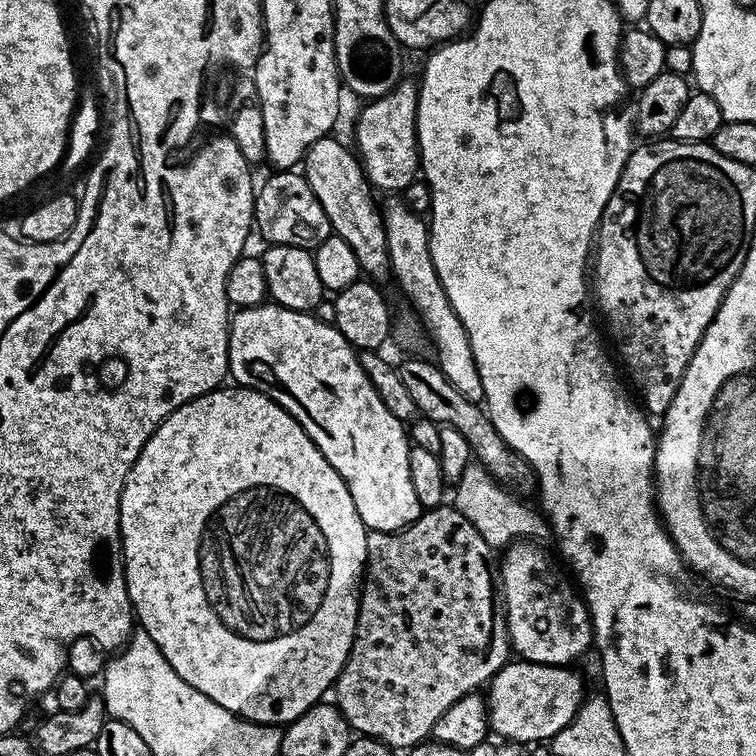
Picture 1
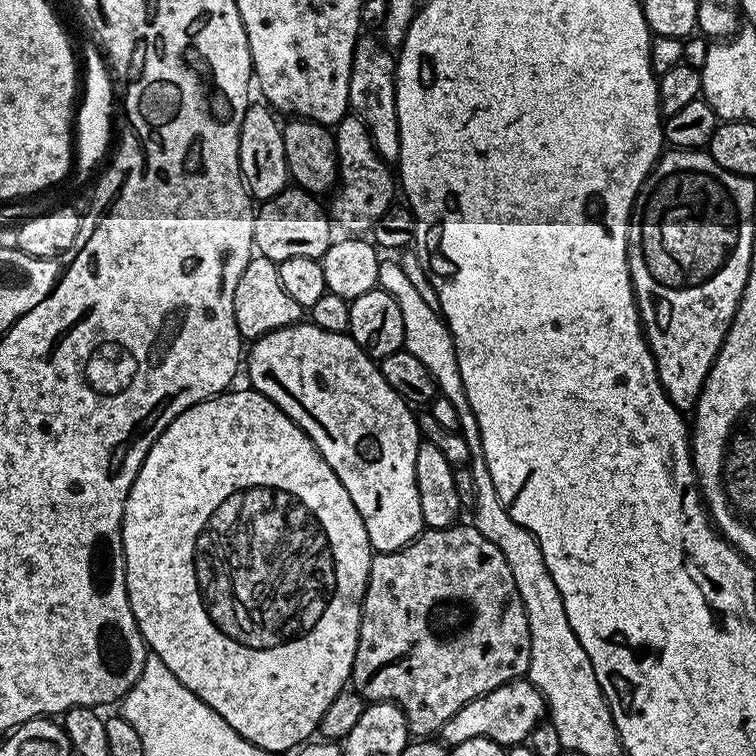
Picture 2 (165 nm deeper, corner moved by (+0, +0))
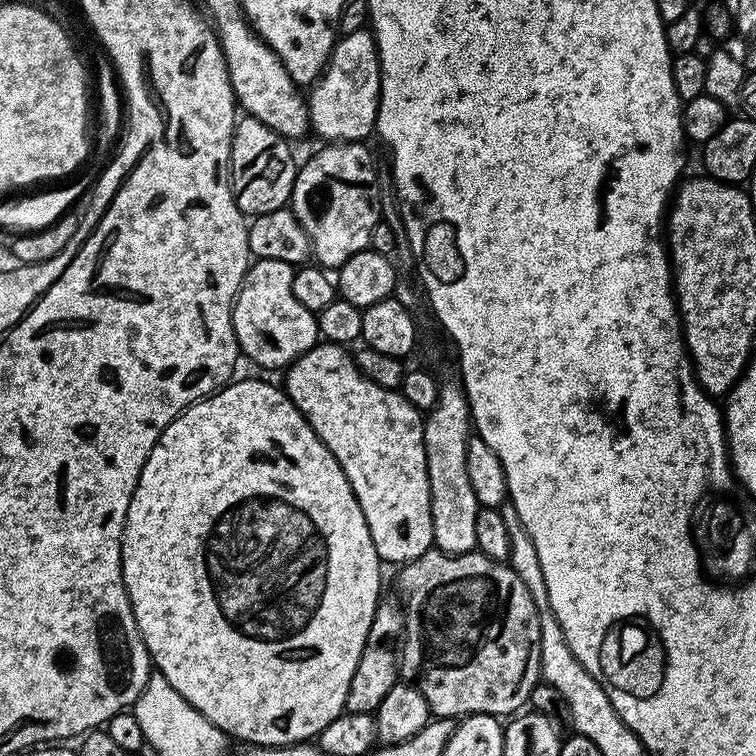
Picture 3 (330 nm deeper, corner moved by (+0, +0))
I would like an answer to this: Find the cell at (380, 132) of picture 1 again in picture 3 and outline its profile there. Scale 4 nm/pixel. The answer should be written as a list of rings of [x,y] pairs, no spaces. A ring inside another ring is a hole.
[[[328,142],[321,152],[314,153],[296,169],[290,207],[310,238],[315,263],[325,270],[339,270],[351,256],[365,251],[372,243],[374,226],[381,223],[380,181],[368,146],[364,142]]]

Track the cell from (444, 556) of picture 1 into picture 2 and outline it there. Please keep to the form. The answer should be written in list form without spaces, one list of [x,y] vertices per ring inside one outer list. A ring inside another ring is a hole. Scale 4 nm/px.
[[[457,522],[450,528],[429,528],[411,540],[405,548],[393,552],[377,552],[372,557],[372,565],[368,571],[368,585],[364,591],[362,615],[360,617],[360,633],[358,646],[354,654],[354,666],[350,684],[354,691],[363,696],[365,701],[379,702],[389,700],[404,711],[408,720],[408,731],[416,738],[432,738],[450,717],[458,714],[466,702],[474,702],[482,694],[494,690],[511,680],[521,679],[530,666],[530,626],[526,618],[526,610],[522,606],[522,598],[518,594],[518,586],[514,586],[514,574],[510,574],[510,566],[506,566],[506,558],[502,558],[502,550],[481,534],[475,526]]]

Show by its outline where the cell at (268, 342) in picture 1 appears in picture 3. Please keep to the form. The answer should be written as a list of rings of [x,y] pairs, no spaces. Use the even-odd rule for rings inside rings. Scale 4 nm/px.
[[[318,342],[310,350],[306,350],[306,354],[288,365],[283,376],[284,391],[292,399],[294,406],[298,406],[314,434],[318,434],[330,454],[334,454],[338,466],[342,466],[354,490],[354,498],[358,498],[358,506],[362,506],[366,526],[370,526],[374,550],[380,555],[381,561],[385,565],[403,566],[426,554],[433,547],[432,503],[424,445],[424,416],[420,411],[410,406],[410,402],[406,402],[399,391],[370,382],[370,378],[360,373],[353,353],[339,344]]]

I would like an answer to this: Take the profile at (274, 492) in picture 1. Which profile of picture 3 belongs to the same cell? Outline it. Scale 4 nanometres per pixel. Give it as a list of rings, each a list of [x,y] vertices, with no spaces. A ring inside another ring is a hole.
[[[233,379],[223,388],[196,401],[186,411],[173,418],[158,438],[154,450],[150,450],[150,458],[146,458],[146,466],[142,466],[142,474],[138,478],[138,486],[130,498],[130,510],[126,514],[126,523],[124,524],[124,537],[122,538],[124,588],[128,592],[129,602],[132,603],[132,613],[144,639],[149,661],[154,665],[155,671],[161,672],[166,678],[166,682],[170,682],[170,686],[174,686],[174,690],[178,690],[178,694],[182,694],[182,698],[186,698],[186,702],[190,702],[190,706],[194,706],[194,710],[198,710],[203,716],[210,718],[210,722],[214,722],[214,726],[223,730],[225,736],[229,738],[237,736],[238,739],[245,740],[243,743],[248,746],[281,748],[283,744],[311,741],[313,738],[319,737],[320,732],[326,730],[326,726],[330,726],[330,722],[334,722],[334,718],[338,718],[341,712],[345,711],[346,690],[350,690],[350,678],[354,678],[358,658],[362,658],[366,634],[370,634],[370,626],[374,622],[376,606],[382,600],[380,568],[382,569],[382,561],[380,555],[374,550],[374,542],[370,538],[370,526],[366,526],[362,506],[358,506],[358,498],[354,498],[354,490],[350,486],[342,466],[338,466],[334,454],[330,454],[330,450],[320,441],[318,434],[314,434],[314,430],[306,422],[306,418],[298,410],[298,406],[294,406],[294,402],[288,397],[283,387],[276,385],[275,388],[268,380]]]

